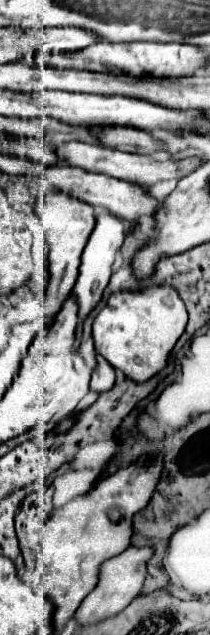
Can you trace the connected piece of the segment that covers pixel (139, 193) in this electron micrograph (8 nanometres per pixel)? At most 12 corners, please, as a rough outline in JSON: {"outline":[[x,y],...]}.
{"outline":[[69,164],[45,168],[55,186],[111,210],[131,230],[155,216],[143,186]]}

